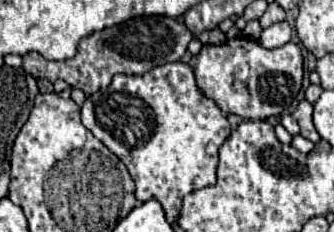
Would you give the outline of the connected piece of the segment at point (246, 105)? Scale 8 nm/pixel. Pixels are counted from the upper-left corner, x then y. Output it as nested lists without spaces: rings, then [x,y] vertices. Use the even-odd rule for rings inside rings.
[[[236,37],[222,45],[204,45],[188,65],[194,69],[196,85],[208,99],[216,101],[226,113],[242,119],[266,119],[280,115],[292,105],[302,87],[302,51],[300,45],[288,41],[276,49],[266,49],[254,39]]]

